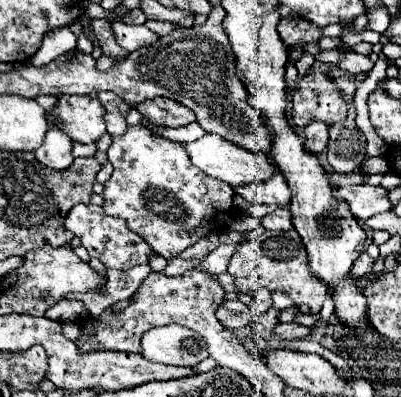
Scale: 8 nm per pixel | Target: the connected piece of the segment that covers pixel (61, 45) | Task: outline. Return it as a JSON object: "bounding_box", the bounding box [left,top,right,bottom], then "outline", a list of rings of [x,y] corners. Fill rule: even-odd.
{"bounding_box":[30,26,76,66],"outline":[[[64,26],[58,30],[50,30],[44,40],[42,46],[38,48],[38,52],[30,58],[32,66],[44,66],[48,62],[52,62],[54,58],[70,52],[76,48],[76,36]]]}

